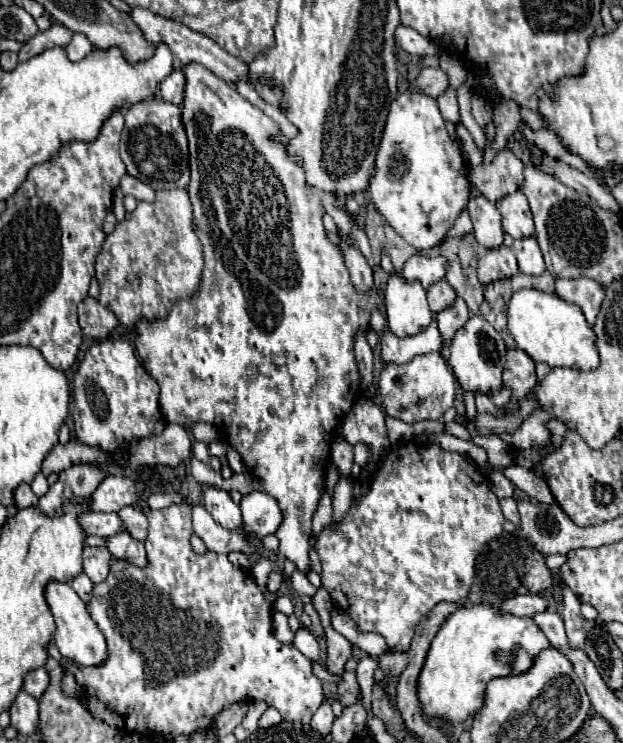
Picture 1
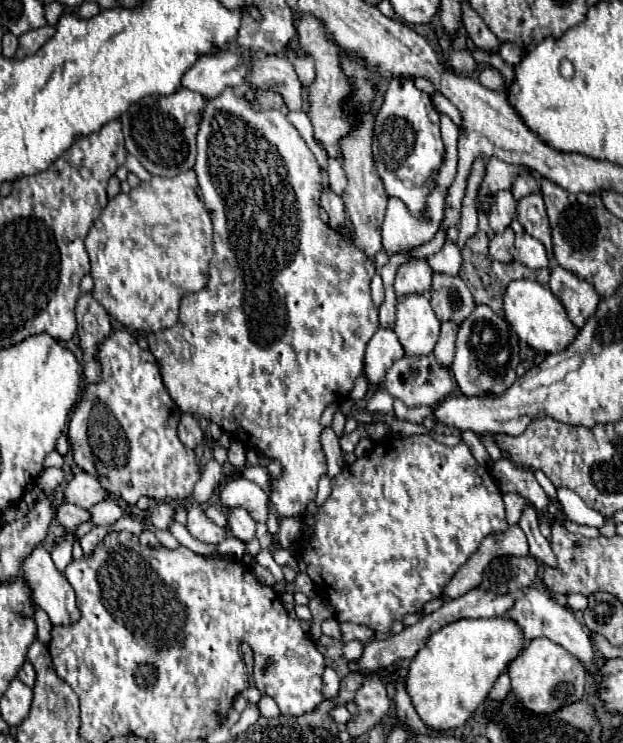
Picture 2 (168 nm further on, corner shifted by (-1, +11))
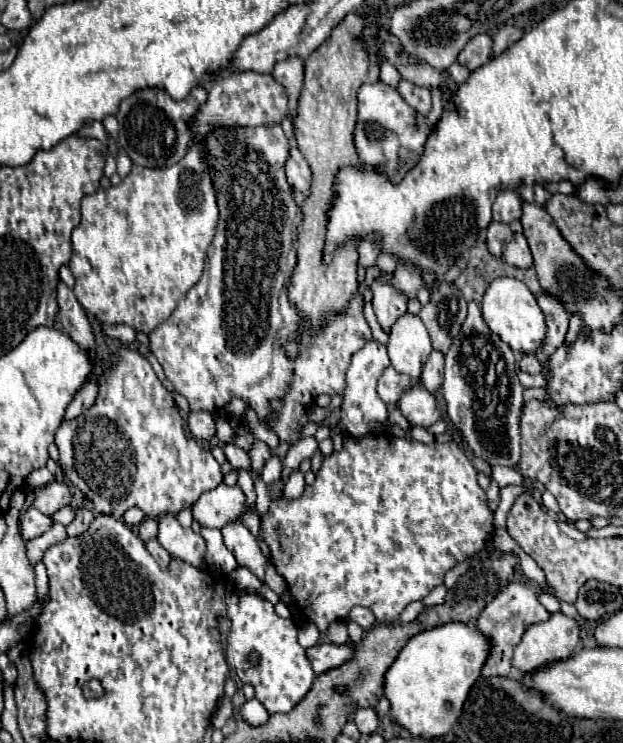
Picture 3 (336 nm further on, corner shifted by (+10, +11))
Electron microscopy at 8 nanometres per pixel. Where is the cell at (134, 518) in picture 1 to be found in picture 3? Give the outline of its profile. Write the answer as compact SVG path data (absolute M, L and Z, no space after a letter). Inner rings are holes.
M66 506L66 508L58 510L58 512L54 512L54 514L52 514L52 518L54 518L56 522L60 522L60 524L68 526L68 524L76 518L76 510L74 510L72 506Z

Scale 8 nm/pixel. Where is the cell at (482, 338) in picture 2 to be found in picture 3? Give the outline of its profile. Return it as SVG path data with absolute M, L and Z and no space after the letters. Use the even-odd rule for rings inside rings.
M468 302L468 316L446 352L442 394L446 398L448 418L462 428L464 440L476 456L490 466L510 466L520 462L520 410L522 384L516 378L516 360L508 344L496 336L482 318L480 306Z

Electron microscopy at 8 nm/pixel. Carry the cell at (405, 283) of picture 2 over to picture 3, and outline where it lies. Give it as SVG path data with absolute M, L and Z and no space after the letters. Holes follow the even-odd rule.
M374 280L370 288L374 294L372 306L374 306L374 312L378 316L378 322L386 332L390 332L392 324L406 312L408 298L404 296L404 292L400 288L396 288L388 280L386 282Z

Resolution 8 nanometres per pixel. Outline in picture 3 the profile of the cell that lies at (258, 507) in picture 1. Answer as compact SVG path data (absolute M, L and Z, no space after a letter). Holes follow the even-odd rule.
M218 484L216 488L204 492L192 506L194 520L208 528L222 528L228 522L240 520L246 510L246 494L242 488Z

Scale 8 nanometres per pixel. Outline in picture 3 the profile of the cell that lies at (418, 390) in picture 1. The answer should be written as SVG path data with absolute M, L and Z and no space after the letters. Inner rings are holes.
M388 366L388 368L382 372L376 390L378 390L378 396L380 396L388 406L396 406L398 400L400 400L400 396L402 396L404 392L408 392L412 386L414 386L414 380L412 380L410 376L400 374L400 372L396 372L392 366Z

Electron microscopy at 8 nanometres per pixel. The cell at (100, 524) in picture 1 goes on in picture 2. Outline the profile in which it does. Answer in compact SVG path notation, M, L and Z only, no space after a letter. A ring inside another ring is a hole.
M61 504L55 512L55 520L61 528L65 530L73 530L77 524L87 522L89 514L83 508L75 508L75 504Z

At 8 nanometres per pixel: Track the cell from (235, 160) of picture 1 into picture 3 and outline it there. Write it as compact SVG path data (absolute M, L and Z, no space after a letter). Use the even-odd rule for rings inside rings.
M280 124L254 126L254 128L248 128L248 126L232 126L232 128L220 126L220 128L212 128L202 138L202 150L204 150L206 166L212 172L212 184L216 188L216 200L218 200L218 210L220 210L218 228L216 228L216 234L212 238L210 248L208 248L208 256L206 256L202 278L198 280L198 284L194 284L188 290L186 298L180 300L180 304L176 306L176 310L172 312L172 316L150 334L150 350L158 358L158 362L160 362L162 370L164 370L166 378L172 382L174 392L182 394L190 402L190 410L192 412L220 410L226 404L230 404L230 400L244 398L246 404L258 414L258 420L268 420L268 428L272 432L276 432L276 436L280 438L280 442L292 446L292 444L296 444L300 440L300 432L302 432L300 418L302 418L302 414L316 402L316 398L320 394L332 394L334 396L334 394L342 394L344 392L344 388L346 388L346 370L348 370L348 364L350 364L352 354L356 350L360 350L372 338L370 326L366 324L364 314L362 314L364 300L362 300L362 294L356 294L350 300L350 304L348 304L348 308L344 312L334 312L332 316L324 318L324 324L322 326L316 326L316 328L308 328L308 324L302 318L302 314L298 312L298 308L288 300L288 280L292 280L292 268L296 268L296 228L300 226L300 206L294 202L292 186L288 184L288 178L286 178L286 172L284 172L284 160L288 160L288 138L284 136ZM290 340L296 340L300 344L296 356L288 356L288 352L286 352L286 344ZM272 400L280 400L282 402L280 404L280 410L276 414L274 414L272 404L270 404Z

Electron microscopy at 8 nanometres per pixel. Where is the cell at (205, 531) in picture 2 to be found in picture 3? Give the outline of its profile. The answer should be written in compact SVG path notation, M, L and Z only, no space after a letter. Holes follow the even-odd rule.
M164 514L158 518L160 530L158 530L158 542L180 560L200 568L204 566L204 554L206 554L206 542L202 534L194 532L192 528L180 526L178 518L174 514Z

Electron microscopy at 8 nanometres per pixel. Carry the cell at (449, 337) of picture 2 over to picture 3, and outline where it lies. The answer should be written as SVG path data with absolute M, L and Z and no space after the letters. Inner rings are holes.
M434 350L428 358L428 362L424 364L424 370L422 370L422 386L428 390L428 392L434 392L440 388L442 384L442 372L444 372L444 354L440 350Z

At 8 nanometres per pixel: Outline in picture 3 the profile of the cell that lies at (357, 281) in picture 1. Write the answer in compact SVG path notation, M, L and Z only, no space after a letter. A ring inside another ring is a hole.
M294 142L290 146L290 158L286 162L286 176L294 188L308 196L308 188L312 186L312 170L308 168L308 162L304 160L302 152L296 148Z

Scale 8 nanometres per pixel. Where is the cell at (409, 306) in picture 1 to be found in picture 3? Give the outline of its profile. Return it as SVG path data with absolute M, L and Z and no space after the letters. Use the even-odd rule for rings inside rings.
M410 312L400 316L400 320L396 320L392 326L388 340L388 356L392 366L402 374L412 376L412 380L418 384L422 366L430 352L432 342L420 316Z

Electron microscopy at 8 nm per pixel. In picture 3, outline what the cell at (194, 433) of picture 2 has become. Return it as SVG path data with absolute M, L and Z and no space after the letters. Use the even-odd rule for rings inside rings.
M192 412L188 416L188 430L196 440L210 440L216 432L216 424L210 412Z

